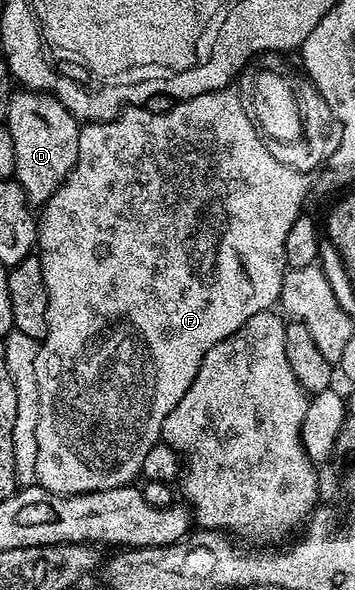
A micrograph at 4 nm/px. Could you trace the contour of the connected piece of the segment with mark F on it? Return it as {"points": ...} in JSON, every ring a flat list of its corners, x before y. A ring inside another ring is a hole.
{"points":[[224,89,202,93,192,99,176,101,173,108,166,113,150,113,144,106,125,106,119,113,113,114,111,119,88,121,81,126,76,163,72,166,71,173,62,181,62,185,48,198,48,202,44,204,38,215,36,245,38,258,42,265,42,281,46,281,46,293,48,294,48,328,46,329,46,337,39,340,38,357,34,361,34,377,38,381,38,433,36,434,38,437,38,465,36,466,36,483,39,486,45,487,55,495,85,495,91,491,109,491,115,487,127,487,135,480,132,479,135,475,139,476,143,472,146,453,150,453,153,445,161,442,160,430,170,413,170,409,174,409,174,405,178,405,178,401,182,401,186,389,190,389,194,377,198,377,198,369,202,365,206,353,210,353,210,349,214,349,214,345,226,341,234,332,242,329,242,325,246,325,246,321,250,321,250,317,254,317,254,313,271,311,279,304,280,290,282,289,282,281,286,270,284,262,286,257,286,233,290,233,290,225,294,225,296,218,305,210,304,199,306,203,312,189,312,181,313,179,298,177,296,173,288,171,286,167,282,167,278,163,272,163,272,157,260,147,260,143,252,135,248,123,244,119,236,121,236,96,229,94]]}

